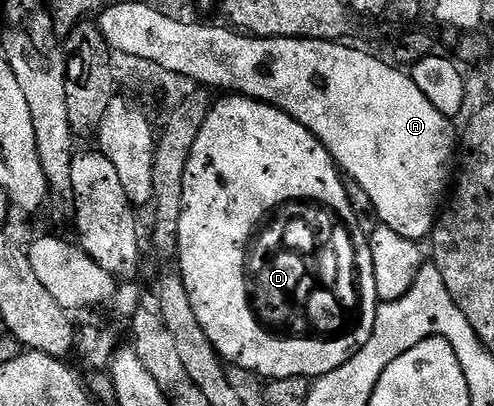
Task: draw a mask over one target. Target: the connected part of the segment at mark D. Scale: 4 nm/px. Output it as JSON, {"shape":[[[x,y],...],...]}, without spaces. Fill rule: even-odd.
{"shape":[[[224,97],[224,100],[217,102],[212,111],[206,117],[206,125],[198,133],[198,141],[194,141],[194,149],[190,153],[190,161],[186,165],[186,177],[184,178],[184,188],[182,189],[182,221],[178,221],[178,260],[180,259],[180,268],[178,274],[184,280],[186,293],[190,293],[190,305],[194,305],[194,313],[198,316],[198,325],[210,337],[214,349],[220,355],[220,358],[227,361],[233,367],[241,367],[247,371],[253,371],[265,379],[285,379],[286,377],[303,377],[305,380],[312,381],[322,375],[328,375],[331,371],[336,371],[344,364],[354,351],[360,351],[362,345],[370,337],[374,329],[376,320],[376,308],[378,300],[376,298],[376,289],[374,286],[374,263],[371,240],[369,236],[362,233],[358,227],[357,218],[354,213],[348,209],[348,198],[346,189],[342,186],[342,175],[338,170],[331,153],[325,149],[316,138],[314,138],[301,123],[294,121],[294,117],[287,115],[285,111],[279,111],[277,107],[271,107],[268,103],[260,103],[257,99],[246,99],[243,97]],[[248,315],[252,315],[252,320],[256,323],[256,329],[248,333]]]}

